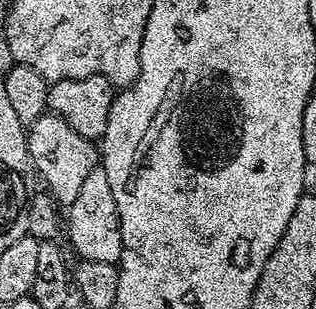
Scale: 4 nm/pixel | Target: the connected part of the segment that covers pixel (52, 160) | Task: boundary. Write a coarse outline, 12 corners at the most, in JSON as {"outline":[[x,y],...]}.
{"outline":[[45,113],[27,128],[47,194],[78,197],[98,147]]}

